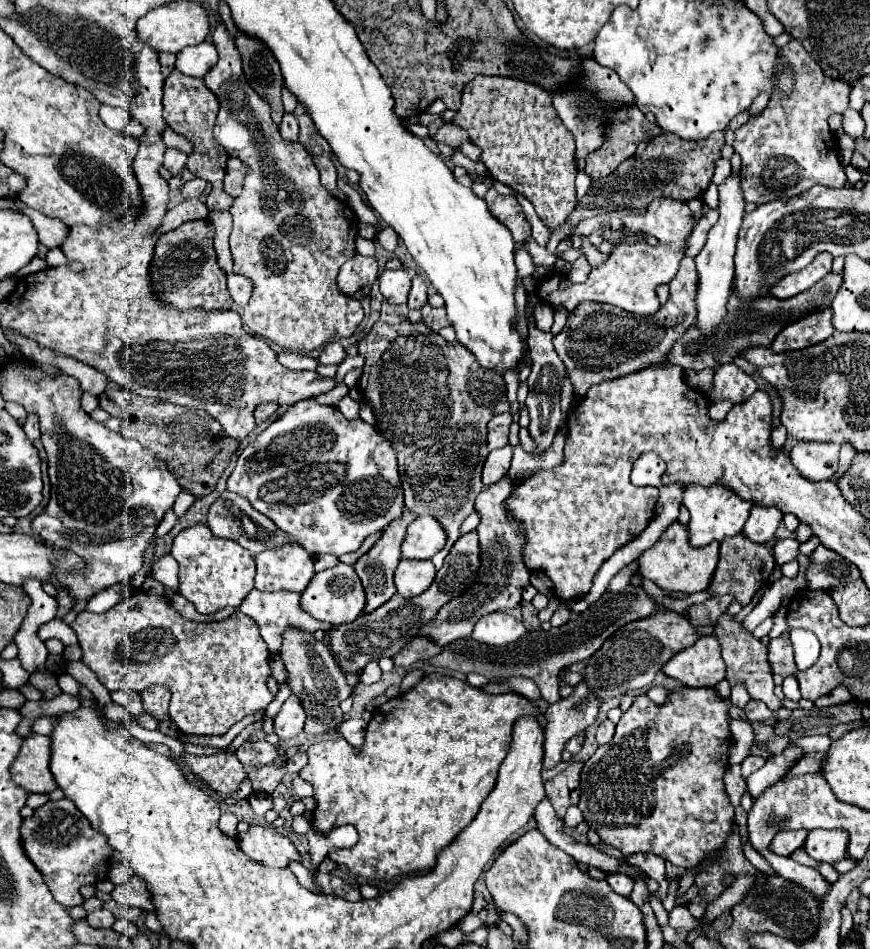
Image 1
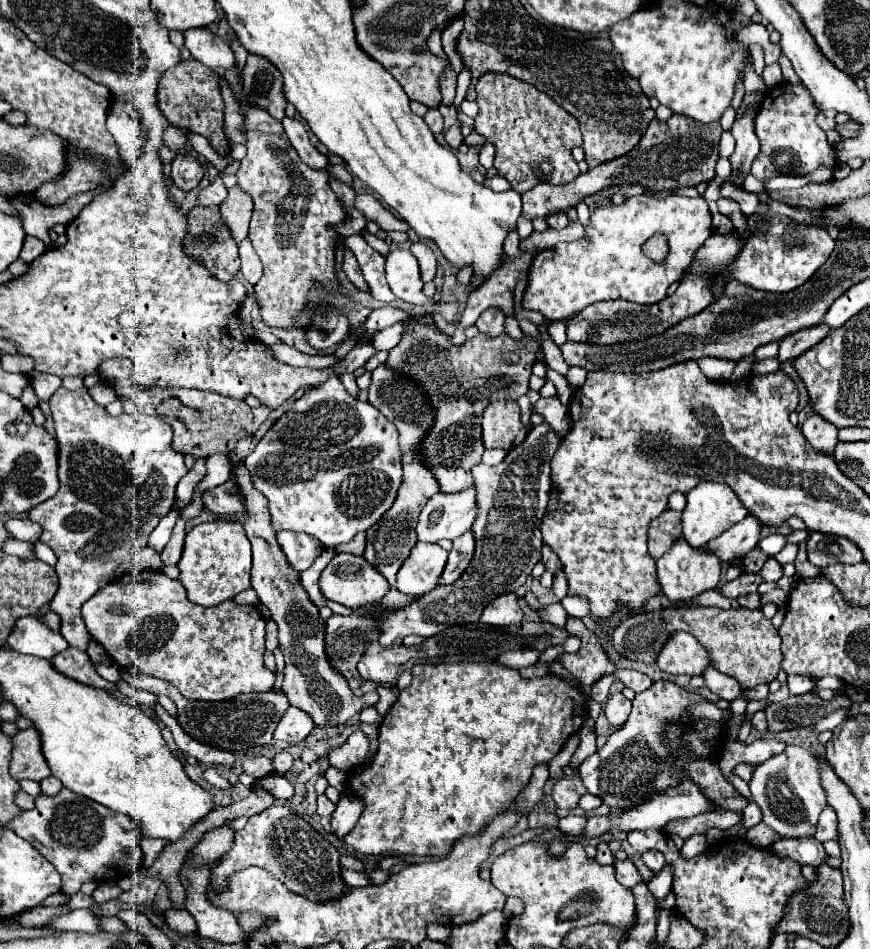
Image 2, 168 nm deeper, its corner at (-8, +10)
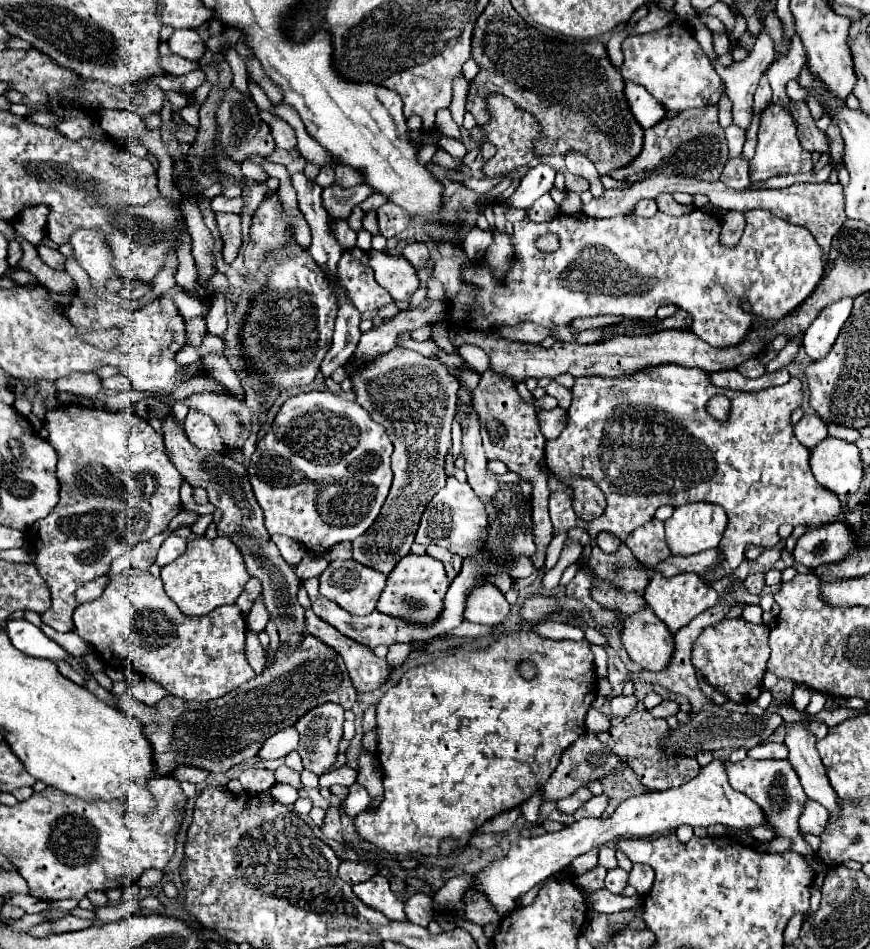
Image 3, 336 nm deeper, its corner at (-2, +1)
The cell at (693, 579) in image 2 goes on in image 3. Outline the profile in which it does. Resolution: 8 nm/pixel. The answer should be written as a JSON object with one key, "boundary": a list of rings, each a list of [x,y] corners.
{"boundary":[[[654,572],[650,578],[650,584],[644,590],[644,598],[646,598],[648,606],[652,608],[652,612],[670,628],[672,634],[676,634],[694,616],[698,616],[700,612],[708,610],[710,606],[714,606],[718,602],[716,590],[710,584],[706,584],[704,578],[698,574],[678,574],[674,578],[666,578],[666,576]]]}

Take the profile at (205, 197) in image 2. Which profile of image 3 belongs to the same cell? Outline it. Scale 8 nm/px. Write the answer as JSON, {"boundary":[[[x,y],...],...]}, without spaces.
{"boundary":[[[216,196],[210,200],[210,206],[214,212],[242,212],[242,198],[226,198],[226,196]]]}

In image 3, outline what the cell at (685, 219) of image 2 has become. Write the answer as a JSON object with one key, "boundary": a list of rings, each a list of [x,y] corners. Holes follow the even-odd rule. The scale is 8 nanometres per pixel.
{"boundary":[[[694,210],[682,216],[670,216],[664,212],[656,212],[652,218],[640,218],[634,214],[624,214],[624,216],[614,216],[614,218],[590,218],[590,216],[564,216],[560,214],[558,218],[554,218],[550,224],[534,224],[534,222],[518,222],[514,224],[514,236],[512,236],[512,244],[514,244],[514,260],[512,260],[512,270],[508,272],[504,284],[498,284],[492,274],[490,268],[486,264],[482,264],[478,270],[470,268],[470,270],[462,270],[462,280],[464,280],[464,288],[458,292],[458,296],[454,298],[452,306],[448,308],[448,322],[454,326],[468,326],[468,328],[476,328],[476,330],[492,330],[492,328],[500,328],[500,326],[514,326],[520,322],[534,322],[540,326],[552,326],[552,324],[568,324],[574,318],[584,318],[584,316],[620,316],[620,318],[628,318],[628,320],[652,320],[656,316],[656,310],[662,304],[676,304],[678,308],[688,310],[694,316],[692,322],[692,332],[698,334],[702,340],[706,340],[712,346],[732,346],[738,344],[740,340],[744,340],[744,336],[748,334],[750,326],[752,326],[752,316],[760,316],[766,320],[778,320],[782,316],[786,316],[790,310],[794,310],[802,300],[806,300],[812,290],[816,288],[816,284],[820,282],[822,274],[824,274],[824,250],[822,246],[816,242],[816,238],[802,226],[794,226],[788,224],[782,218],[776,218],[774,214],[766,212],[766,210],[750,210],[746,212],[746,230],[740,238],[740,242],[734,248],[724,248],[718,244],[718,236],[720,236],[720,220],[716,216],[708,216],[702,210]],[[544,234],[556,234],[560,238],[560,248],[556,252],[542,252],[536,246],[536,240]],[[748,302],[752,306],[752,314],[742,310],[742,304]]]}

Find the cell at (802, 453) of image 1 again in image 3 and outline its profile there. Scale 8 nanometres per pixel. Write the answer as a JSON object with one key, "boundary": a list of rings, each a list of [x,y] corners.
{"boundary":[[[818,414],[802,416],[802,420],[794,426],[794,434],[800,444],[804,444],[808,450],[812,450],[814,446],[818,446],[818,442],[822,442],[828,436],[826,422],[822,422],[822,418],[818,418]]]}

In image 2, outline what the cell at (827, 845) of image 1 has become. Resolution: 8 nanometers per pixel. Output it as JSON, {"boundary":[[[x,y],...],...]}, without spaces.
{"boundary":[[[826,807],[820,817],[818,817],[818,825],[816,825],[816,841],[828,841],[828,839],[838,839],[838,819],[832,807]]]}

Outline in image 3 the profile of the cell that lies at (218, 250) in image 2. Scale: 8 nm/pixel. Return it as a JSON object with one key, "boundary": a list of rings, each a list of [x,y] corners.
{"boundary":[[[216,212],[216,224],[222,238],[222,260],[226,264],[232,264],[242,244],[240,242],[240,216]]]}

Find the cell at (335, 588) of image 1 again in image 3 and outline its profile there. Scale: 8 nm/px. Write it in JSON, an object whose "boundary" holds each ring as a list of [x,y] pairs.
{"boundary":[[[334,560],[328,564],[328,568],[320,574],[320,594],[328,600],[334,600],[338,606],[348,610],[356,616],[366,616],[376,610],[376,602],[386,586],[386,576],[378,574],[376,570],[370,570],[354,560]]]}

